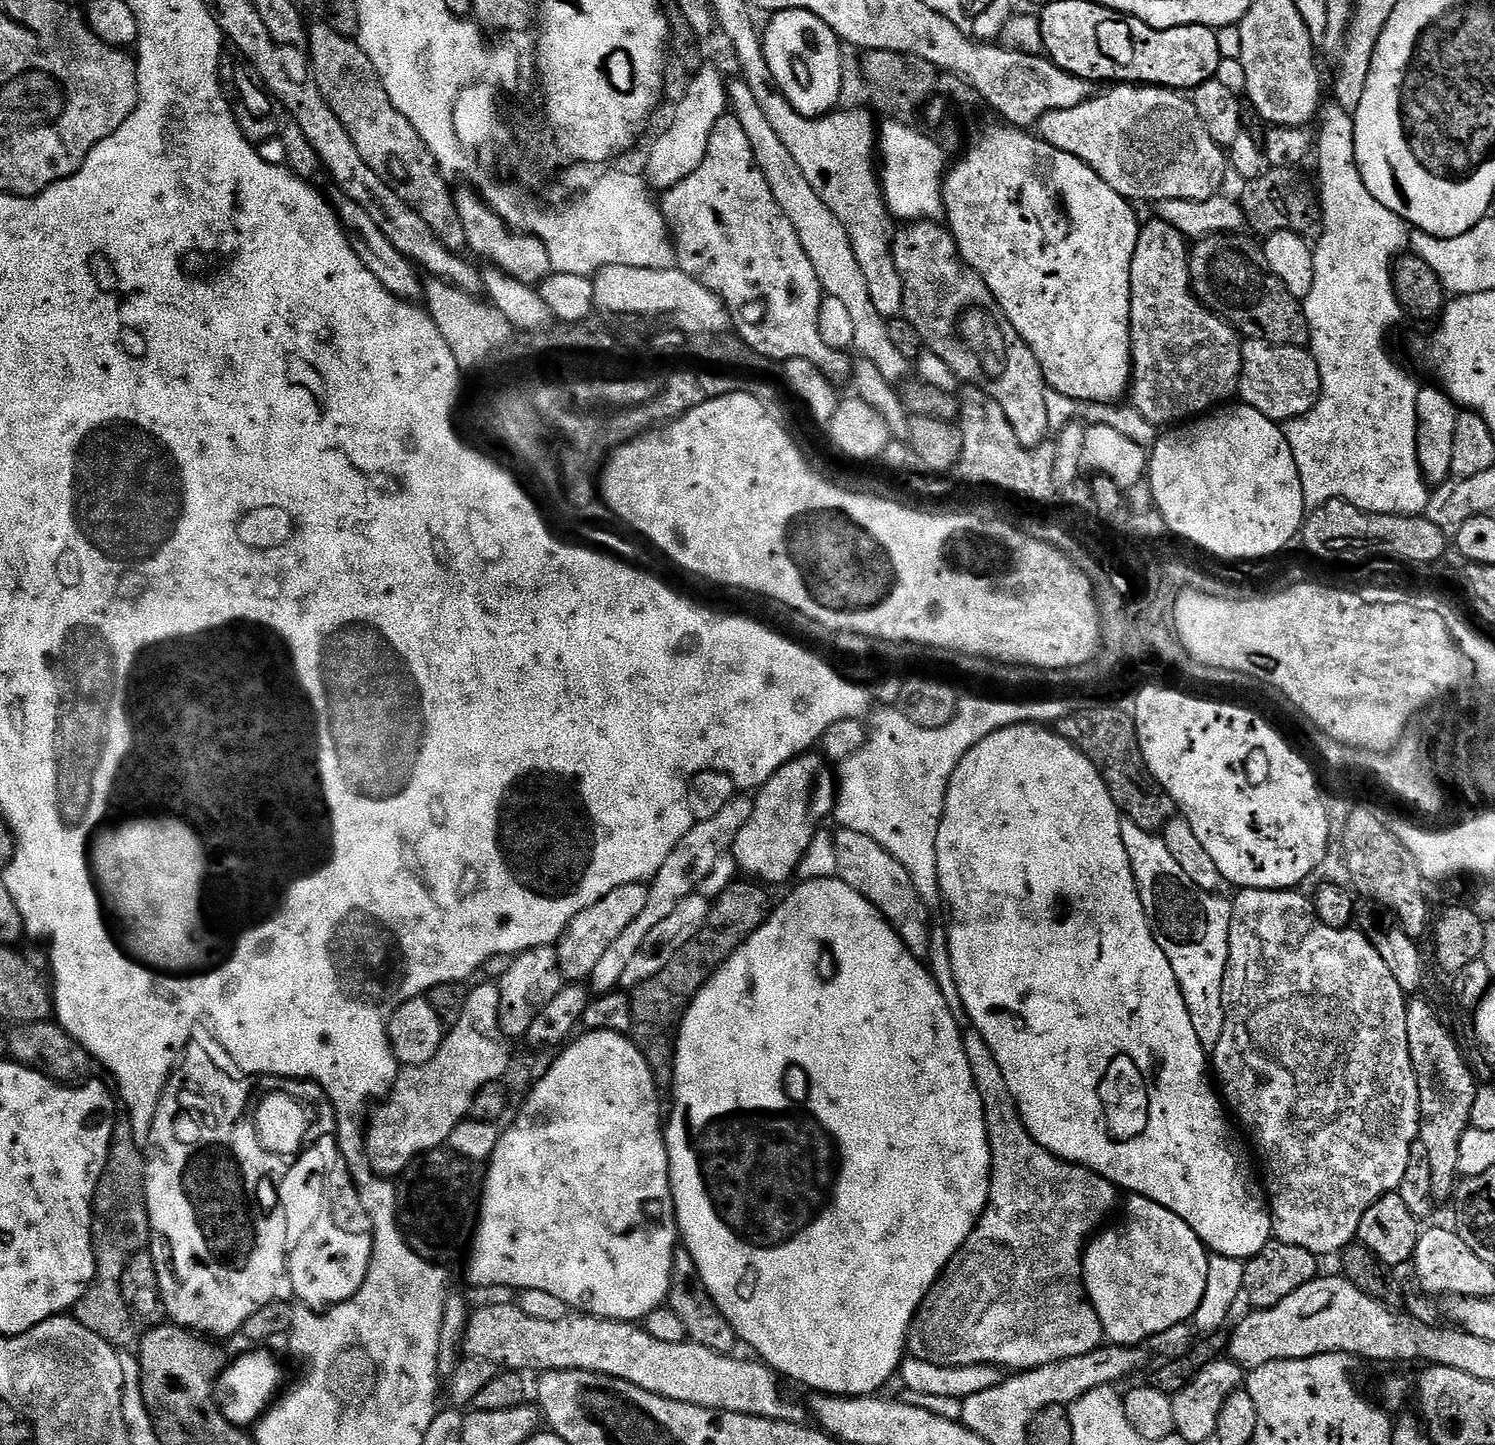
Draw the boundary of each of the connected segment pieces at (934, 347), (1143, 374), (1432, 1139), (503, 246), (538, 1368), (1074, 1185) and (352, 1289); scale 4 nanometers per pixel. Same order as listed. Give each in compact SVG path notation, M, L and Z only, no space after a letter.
M917 220L903 225L900 233L890 240L892 257L898 266L898 274L904 287L903 319L912 323L912 328L924 339L929 353L941 359L945 366L965 385L980 388L1002 406L1002 414L1010 422L1018 442L1024 448L1038 448L1050 434L1046 418L1046 390L1044 375L1038 358L1026 346L1026 342L1014 330L998 302L990 294L986 282L975 270L965 264L956 245L956 239L943 223Z
M1152 218L1149 224L1145 223L1141 227L1138 234L1138 246L1134 250L1130 262L1130 334L1132 335L1132 383L1130 392L1131 395L1136 395L1134 406L1138 410L1138 414L1142 414L1142 418L1150 418L1152 424L1172 426L1177 422L1199 417L1201 414L1231 401L1239 393L1240 378L1244 375L1242 354L1240 353L1241 337L1238 335L1237 329L1233 328L1223 316L1217 316L1202 301L1196 299L1192 290L1192 275L1190 274L1190 241L1178 230L1174 230L1174 226L1170 226L1165 220L1159 218Z
M1413 999L1406 1014L1406 1038L1410 1046L1420 1096L1420 1134L1430 1164L1432 1196L1437 1203L1448 1201L1455 1193L1459 1172L1458 1146L1462 1134L1470 1126L1478 1082L1453 1036L1433 1006Z
M475 191L455 193L458 218L464 227L464 239L469 249L473 248L489 265L495 266L505 276L523 284L539 285L553 271L546 246L536 236L512 231L498 214L491 211Z
M488 1304L471 1313L468 1324L464 1327L462 1352L465 1357L484 1358L491 1363L515 1370L521 1374L539 1374L541 1372L561 1372L562 1370L582 1370L596 1372L599 1376L618 1378L622 1382L630 1382L650 1394L658 1394L662 1398L670 1398L674 1402L686 1402L694 1406L706 1406L723 1412L757 1416L767 1420L788 1420L799 1424L805 1419L806 1408L795 1404L780 1389L781 1381L777 1373L767 1364L752 1360L735 1360L735 1355L716 1353L706 1346L685 1342L658 1342L658 1338L650 1338L643 1327L622 1320L604 1320L601 1316L587 1314L569 1314L558 1318L558 1322L541 1322L539 1318L530 1318L519 1306L512 1304Z
M969 1027L963 1033L964 1049L966 1050L966 1062L970 1062L970 1074L974 1074L974 1086L978 1090L978 1094L982 1098L982 1110L984 1111L984 1121L986 1122L986 1130L988 1131L988 1141L990 1142L990 1154L992 1155L992 1181L988 1187L988 1204L984 1207L984 1212L980 1216L979 1222L976 1224L975 1230L970 1234L970 1238L966 1238L966 1242L959 1250L950 1258L950 1262L945 1266L944 1271L940 1273L940 1277L934 1282L934 1286L926 1294L926 1298L920 1303L920 1309L914 1314L912 1325L908 1327L908 1346L907 1351L910 1353L911 1359L921 1360L922 1362L934 1362L934 1366L978 1366L979 1364L993 1364L1001 1370L1011 1370L1013 1373L1027 1372L1029 1368L1041 1368L1047 1364L1054 1362L1062 1362L1066 1358L1078 1358L1082 1354L1090 1354L1094 1349L1101 1347L1105 1343L1106 1337L1102 1330L1102 1322L1098 1318L1098 1314L1094 1310L1094 1306L1088 1300L1088 1292L1084 1288L1084 1249L1088 1247L1089 1240L1096 1235L1098 1229L1105 1223L1104 1219L1111 1214L1112 1211L1117 1211L1118 1200L1116 1204L1116 1195L1118 1189L1115 1184L1111 1184L1106 1178L1102 1178L1096 1172L1092 1172L1088 1168L1083 1168L1080 1164L1071 1164L1065 1160L1059 1160L1054 1154L1050 1154L1050 1150L1043 1148L1032 1135L1024 1128L1024 1124L1020 1120L1020 1111L1016 1109L1014 1098L1010 1094L1010 1086L1006 1086L1006 1078L1002 1078L1002 1070L998 1066L998 1062L994 1058L994 1054L990 1050L990 1046L986 1046L986 1038L982 1038L982 1034L976 1028Z
M313 1228L307 1234L304 1234L297 1249L289 1256L289 1264L291 1269L288 1272L290 1278L293 1297L301 1304L306 1305L310 1309L321 1313L327 1311L336 1304L342 1304L361 1288L362 1282L365 1281L366 1274L369 1270L369 1262L372 1260L373 1244L372 1240L367 1236L361 1236L355 1232L348 1232L342 1240L334 1238L334 1234L330 1230L322 1230L322 1228Z

